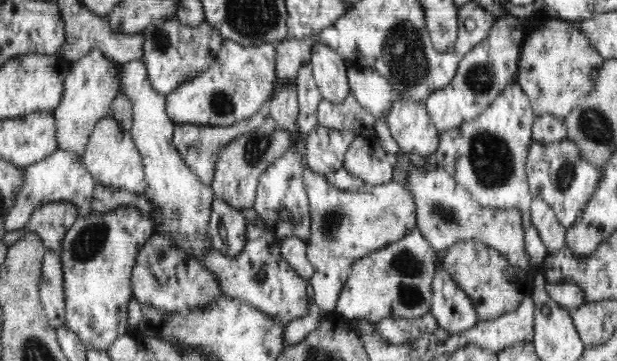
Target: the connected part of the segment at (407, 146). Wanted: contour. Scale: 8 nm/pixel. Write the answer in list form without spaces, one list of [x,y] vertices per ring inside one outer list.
[[[393,100],[390,114],[385,118],[391,135],[404,154],[434,155],[439,146],[440,131],[430,120],[422,101]]]

